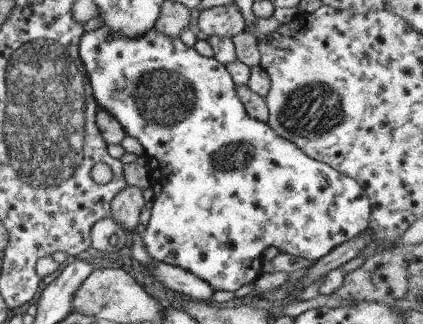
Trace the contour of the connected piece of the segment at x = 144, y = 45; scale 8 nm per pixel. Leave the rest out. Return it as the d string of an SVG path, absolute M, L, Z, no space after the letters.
M100 26L80 36L78 42L78 55L80 65L87 75L89 88L95 100L95 106L103 112L108 112L111 118L115 118L122 126L126 135L135 138L141 144L146 158L149 187L152 191L150 217L143 230L143 250L151 256L152 260L165 262L171 266L182 268L200 278L211 286L211 290L223 290L232 292L240 286L252 283L260 271L263 261L263 250L273 246L279 253L287 253L298 259L315 262L330 252L332 248L347 242L359 234L368 226L370 217L370 204L363 189L348 176L339 174L334 168L321 161L313 160L303 154L295 144L277 136L269 128L269 124L251 118L245 112L235 92L235 85L227 70L212 56L205 58L195 52L194 47L185 46L177 36L167 36L158 29L151 28L149 32L143 32L143 36L119 36L119 32L111 32L111 28Z

